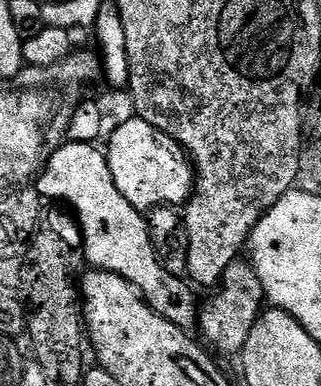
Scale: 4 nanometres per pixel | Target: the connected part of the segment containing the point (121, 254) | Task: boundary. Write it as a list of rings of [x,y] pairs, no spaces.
[[[81,141],[59,145],[54,150],[55,154],[52,152],[46,158],[38,174],[40,197],[68,201],[75,208],[79,225],[83,228],[81,249],[88,266],[121,275],[157,315],[177,327],[194,330],[200,311],[197,301],[195,305],[196,290],[183,277],[165,271],[155,254],[147,230],[146,216],[135,209],[133,203],[121,195],[121,191],[117,191],[117,183],[113,183],[113,175],[109,171],[106,152],[102,148],[95,148],[99,147]]]

